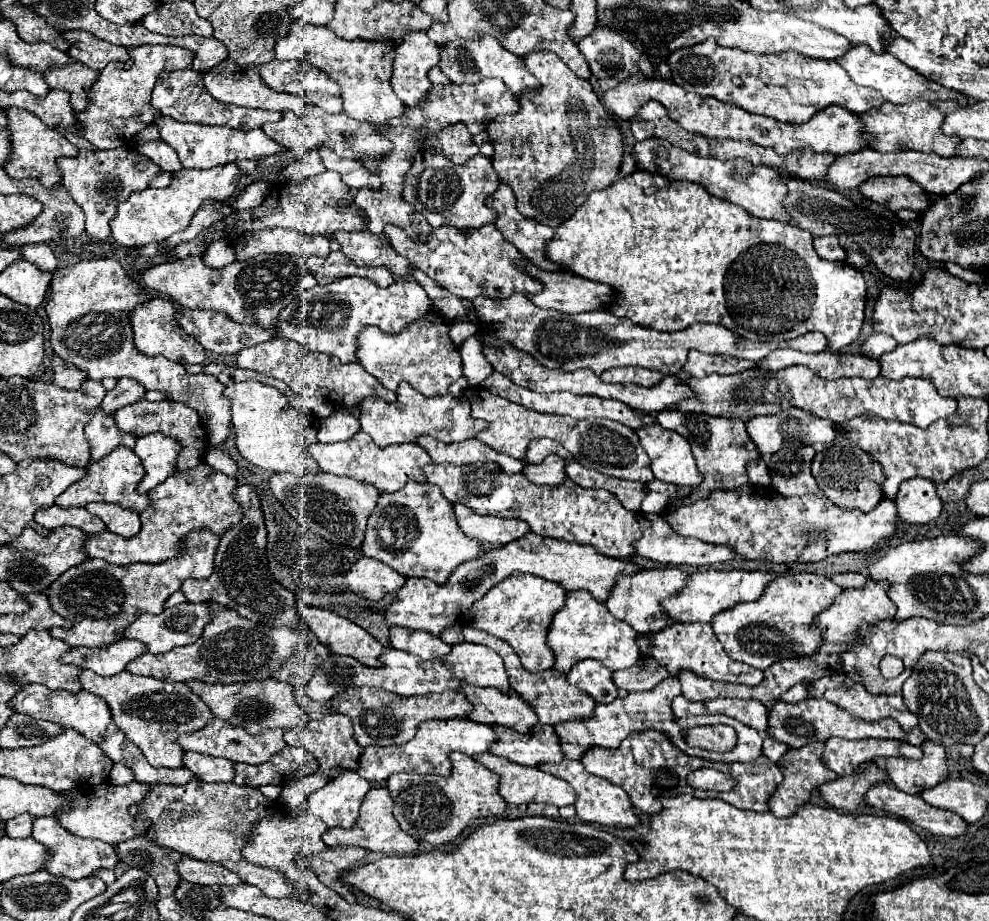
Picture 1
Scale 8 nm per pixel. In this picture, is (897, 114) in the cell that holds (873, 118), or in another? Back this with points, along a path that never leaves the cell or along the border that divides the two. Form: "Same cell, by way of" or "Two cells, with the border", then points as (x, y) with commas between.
Same cell, by way of (884, 118)

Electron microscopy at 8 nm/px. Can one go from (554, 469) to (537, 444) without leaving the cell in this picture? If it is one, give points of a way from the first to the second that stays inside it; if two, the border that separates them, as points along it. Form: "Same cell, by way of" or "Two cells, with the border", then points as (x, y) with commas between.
Two cells, with the border (526, 468), (539, 465), (551, 454), (558, 455), (558, 457), (565, 459), (567, 462)

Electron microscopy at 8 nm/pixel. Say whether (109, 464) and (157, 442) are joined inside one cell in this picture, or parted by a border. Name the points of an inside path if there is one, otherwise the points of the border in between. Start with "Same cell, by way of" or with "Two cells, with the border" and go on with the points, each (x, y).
Two cells, with the border (134, 450), (134, 453), (142, 460), (145, 469), (145, 477), (140, 481), (138, 491), (141, 494), (149, 494)

